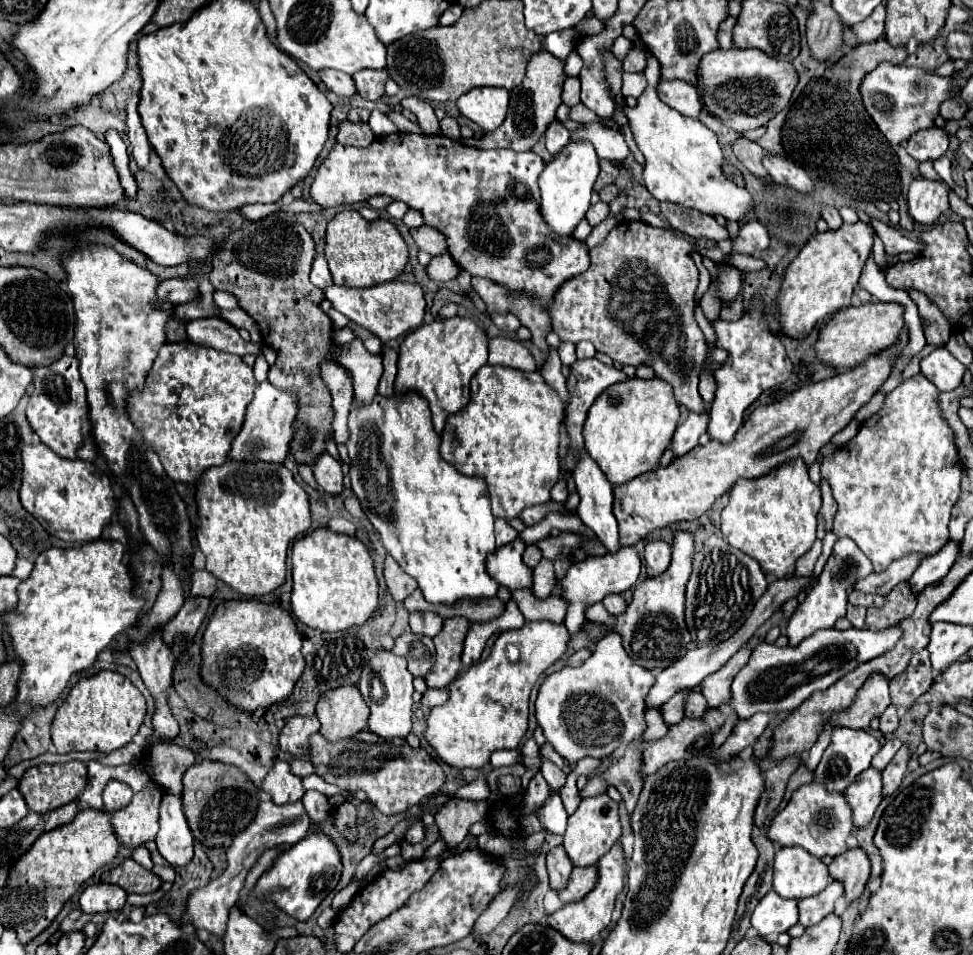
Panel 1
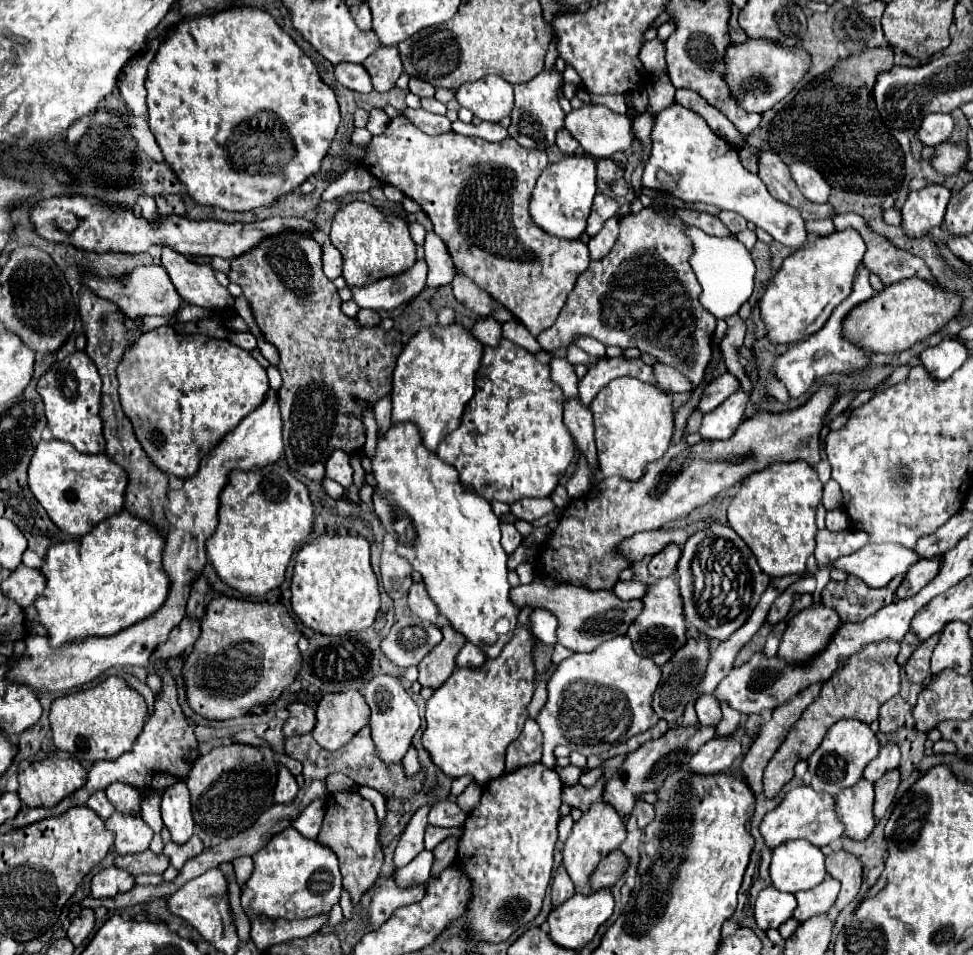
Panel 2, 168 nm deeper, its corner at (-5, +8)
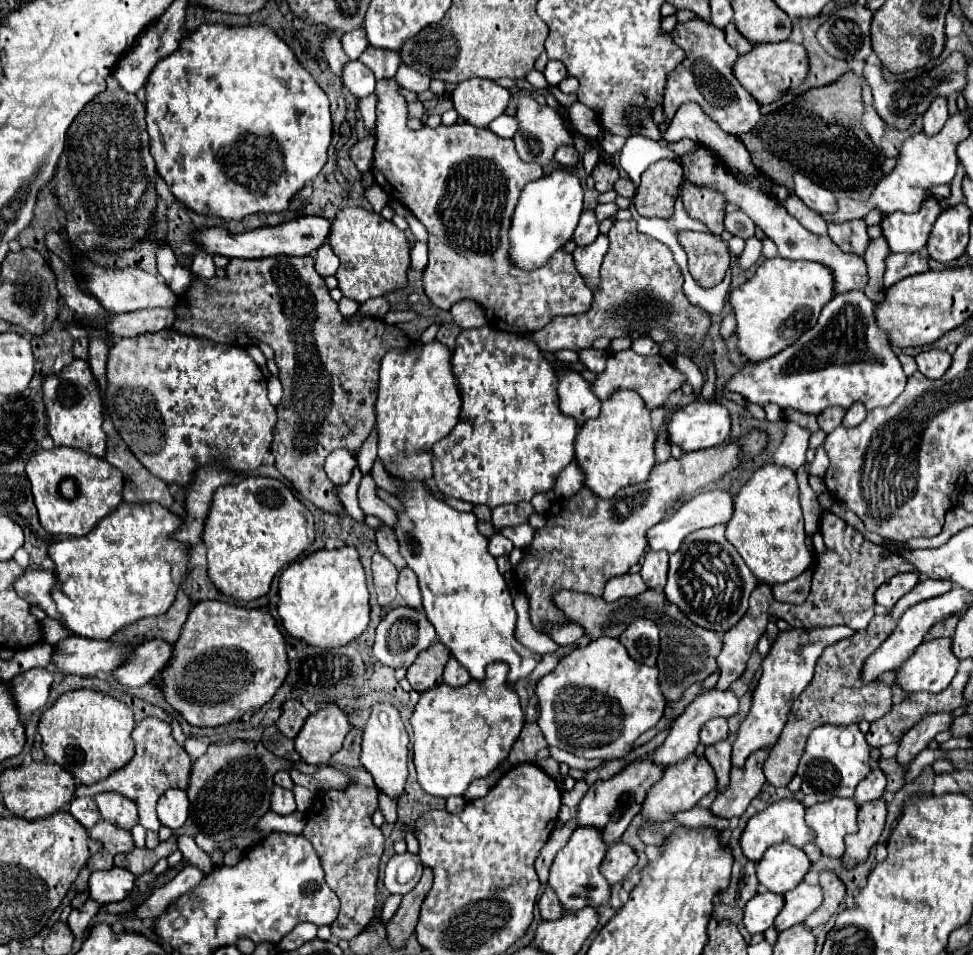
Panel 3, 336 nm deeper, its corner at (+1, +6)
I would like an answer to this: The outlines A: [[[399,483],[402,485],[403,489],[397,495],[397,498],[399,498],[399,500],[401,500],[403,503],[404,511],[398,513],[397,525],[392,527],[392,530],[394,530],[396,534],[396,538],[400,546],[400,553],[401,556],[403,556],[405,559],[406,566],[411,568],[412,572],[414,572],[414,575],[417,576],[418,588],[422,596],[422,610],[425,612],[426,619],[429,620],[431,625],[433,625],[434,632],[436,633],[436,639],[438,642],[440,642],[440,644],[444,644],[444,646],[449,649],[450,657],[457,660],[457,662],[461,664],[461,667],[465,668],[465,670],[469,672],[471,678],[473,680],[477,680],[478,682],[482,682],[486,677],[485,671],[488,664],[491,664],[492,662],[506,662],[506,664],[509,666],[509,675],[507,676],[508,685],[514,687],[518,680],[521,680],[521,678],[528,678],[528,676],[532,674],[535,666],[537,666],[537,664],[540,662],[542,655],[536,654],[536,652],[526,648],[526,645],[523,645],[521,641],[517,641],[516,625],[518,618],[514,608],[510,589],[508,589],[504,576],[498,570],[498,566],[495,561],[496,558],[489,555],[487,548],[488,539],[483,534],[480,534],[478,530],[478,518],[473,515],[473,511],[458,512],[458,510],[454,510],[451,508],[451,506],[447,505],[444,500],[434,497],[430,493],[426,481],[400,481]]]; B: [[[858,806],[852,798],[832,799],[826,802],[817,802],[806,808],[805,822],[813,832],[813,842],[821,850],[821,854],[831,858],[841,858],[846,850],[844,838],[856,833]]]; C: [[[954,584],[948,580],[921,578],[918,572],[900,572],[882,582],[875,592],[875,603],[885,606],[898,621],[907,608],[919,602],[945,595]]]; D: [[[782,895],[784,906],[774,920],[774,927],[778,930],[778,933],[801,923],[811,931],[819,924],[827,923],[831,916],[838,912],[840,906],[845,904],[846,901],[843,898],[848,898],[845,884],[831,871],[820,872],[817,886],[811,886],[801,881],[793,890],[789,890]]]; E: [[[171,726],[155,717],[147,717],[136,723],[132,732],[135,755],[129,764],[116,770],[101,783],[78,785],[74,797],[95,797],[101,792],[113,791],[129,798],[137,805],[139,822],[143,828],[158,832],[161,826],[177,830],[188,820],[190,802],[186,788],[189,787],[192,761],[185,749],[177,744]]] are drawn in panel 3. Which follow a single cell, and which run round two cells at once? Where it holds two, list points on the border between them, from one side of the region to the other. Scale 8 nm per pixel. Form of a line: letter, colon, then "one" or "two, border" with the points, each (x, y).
A: one
B: one
C: two, border (921, 578), (892, 607), (891, 611)
D: two, border (818, 884), (822, 892), (821, 903), (801, 922)
E: two, border (185, 789), (170, 787), (156, 801), (155, 810), (158, 820), (162, 824)

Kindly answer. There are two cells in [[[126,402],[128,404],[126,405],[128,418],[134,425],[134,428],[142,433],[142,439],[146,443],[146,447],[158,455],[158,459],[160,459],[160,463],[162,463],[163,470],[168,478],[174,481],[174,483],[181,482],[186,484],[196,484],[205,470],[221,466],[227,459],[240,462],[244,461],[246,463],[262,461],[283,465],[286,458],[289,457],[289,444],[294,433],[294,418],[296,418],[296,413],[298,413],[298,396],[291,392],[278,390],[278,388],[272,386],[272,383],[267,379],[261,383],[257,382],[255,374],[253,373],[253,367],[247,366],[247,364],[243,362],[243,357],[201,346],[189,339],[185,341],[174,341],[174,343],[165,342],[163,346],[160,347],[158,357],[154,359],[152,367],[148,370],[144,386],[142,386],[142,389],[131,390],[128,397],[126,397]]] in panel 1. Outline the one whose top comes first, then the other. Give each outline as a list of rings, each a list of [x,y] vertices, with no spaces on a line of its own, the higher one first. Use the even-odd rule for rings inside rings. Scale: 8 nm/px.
[[[189,339],[185,341],[174,341],[174,343],[167,341],[160,347],[158,357],[154,359],[152,367],[148,370],[142,389],[131,390],[128,397],[126,397],[126,402],[128,404],[126,405],[126,413],[128,413],[128,418],[134,425],[134,428],[142,433],[142,439],[146,443],[146,447],[158,455],[158,459],[160,459],[160,463],[162,463],[163,470],[168,478],[174,481],[174,483],[181,482],[186,484],[196,484],[205,470],[221,466],[221,464],[224,464],[224,462],[227,461],[231,444],[237,434],[240,433],[241,426],[245,420],[246,409],[248,404],[252,401],[252,397],[254,397],[258,385],[259,382],[255,379],[253,367],[247,366],[247,364],[243,362],[243,357],[236,356],[236,354],[214,350],[214,348],[201,346]]]
[[[269,380],[259,383],[246,409],[240,433],[231,444],[227,459],[246,463],[262,461],[283,465],[289,457],[289,444],[294,433],[294,418],[298,413],[297,402],[297,395],[278,390]]]

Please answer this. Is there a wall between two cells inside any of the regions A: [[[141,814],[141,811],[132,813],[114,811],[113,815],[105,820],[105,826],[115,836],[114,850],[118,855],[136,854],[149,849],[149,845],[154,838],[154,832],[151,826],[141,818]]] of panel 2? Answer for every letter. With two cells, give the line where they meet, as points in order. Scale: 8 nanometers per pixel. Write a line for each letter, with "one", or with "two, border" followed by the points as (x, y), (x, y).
A: one

